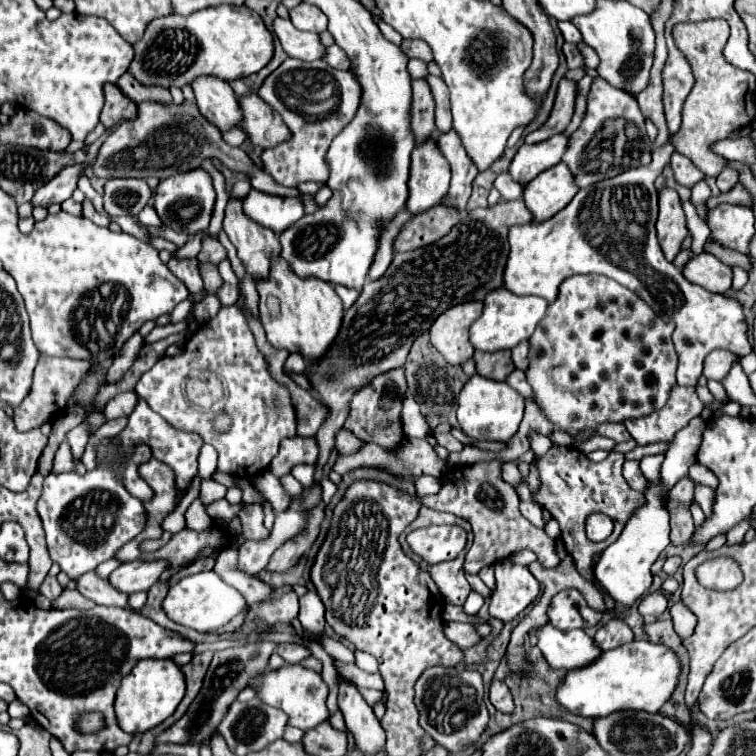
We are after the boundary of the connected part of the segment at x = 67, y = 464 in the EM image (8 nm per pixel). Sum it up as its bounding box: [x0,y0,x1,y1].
[53,443,76,473]

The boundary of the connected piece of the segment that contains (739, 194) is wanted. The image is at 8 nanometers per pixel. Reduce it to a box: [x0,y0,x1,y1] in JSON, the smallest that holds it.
[708,183,754,209]

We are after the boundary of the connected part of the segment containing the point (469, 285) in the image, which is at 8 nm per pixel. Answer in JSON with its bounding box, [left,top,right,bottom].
[308,199,532,483]

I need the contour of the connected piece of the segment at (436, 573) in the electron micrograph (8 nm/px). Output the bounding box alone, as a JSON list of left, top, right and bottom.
[414,549,472,607]

